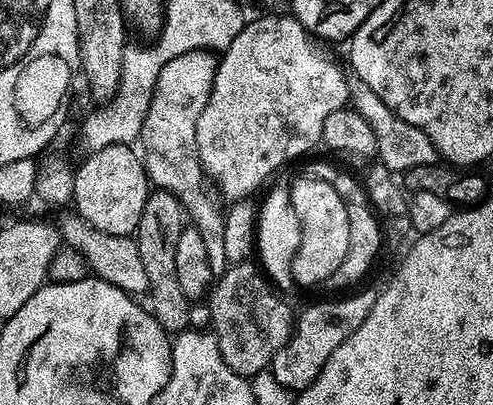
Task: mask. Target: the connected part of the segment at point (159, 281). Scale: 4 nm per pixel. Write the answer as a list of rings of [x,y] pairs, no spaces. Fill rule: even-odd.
[[[155,190],[148,194],[145,209],[141,209],[141,221],[133,238],[149,277],[149,310],[164,331],[178,333],[188,330],[192,307],[185,293],[181,293],[181,284],[177,281],[177,237],[181,237],[185,226],[185,208],[173,192]]]

